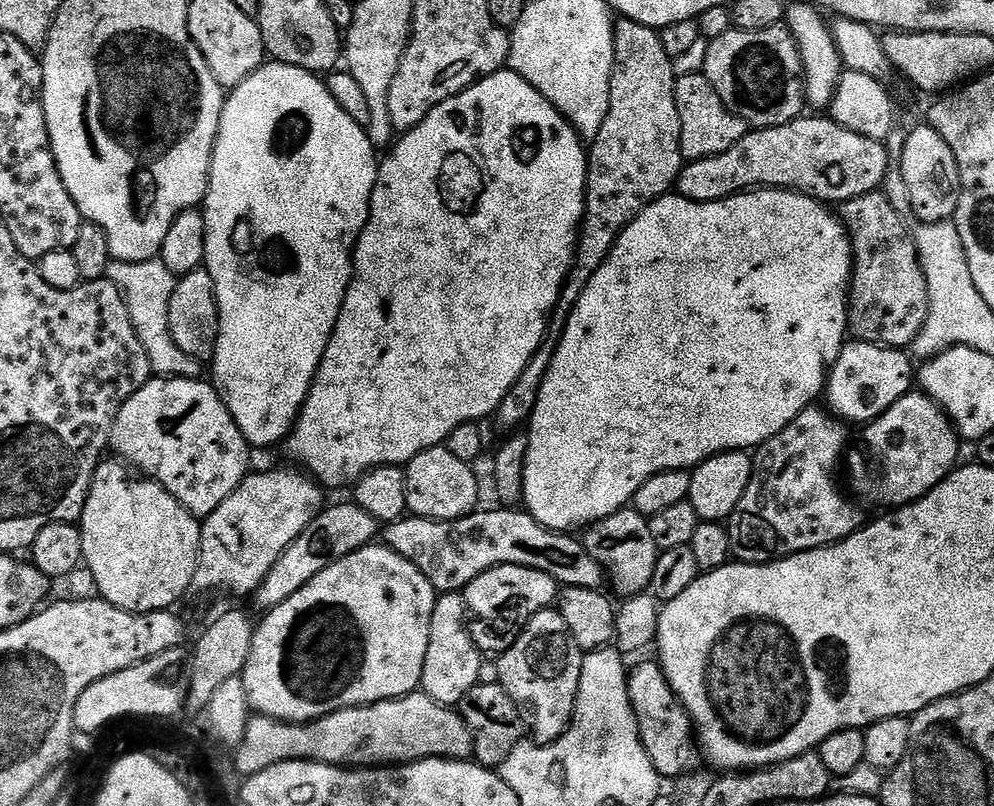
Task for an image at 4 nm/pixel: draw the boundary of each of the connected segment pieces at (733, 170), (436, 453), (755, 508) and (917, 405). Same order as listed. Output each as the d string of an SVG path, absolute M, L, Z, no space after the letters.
M804 114L799 120L786 122L786 126L750 130L744 135L742 142L730 146L730 150L705 160L685 163L674 188L687 200L696 200L700 204L724 200L728 196L749 190L783 188L789 192L801 192L803 196L813 196L818 201L836 206L839 200L851 202L854 198L883 189L884 180L890 171L888 163L890 163L890 157L885 141L854 134L854 130L846 130L837 120L827 115Z
M446 446L431 448L419 452L406 465L408 473L408 512L413 516L424 516L427 520L457 520L477 511L480 500L480 484L476 481L473 465L462 462L462 458L454 458Z
M813 406L802 410L802 414L798 414L798 418L790 422L790 426L786 426L786 430L774 434L774 438L755 449L750 486L746 486L742 502L738 502L738 506L726 521L732 554L737 561L745 564L770 564L773 560L795 556L797 552L826 548L854 535L864 527L866 517L860 513L861 505L849 499L845 489L836 485L836 467L839 464L841 467L850 448L847 432L849 429L845 421L833 416L831 411L821 408Z
M919 390L898 398L886 414L863 425L862 432L860 449L847 453L846 468L848 464L847 487L850 492L852 487L851 495L865 505L881 504L884 510L895 510L921 500L957 467L961 437L948 415Z

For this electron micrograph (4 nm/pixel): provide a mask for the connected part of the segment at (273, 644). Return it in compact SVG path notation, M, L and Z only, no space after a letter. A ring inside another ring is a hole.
M373 542L368 547L326 566L326 570L310 578L310 582L306 582L306 586L302 586L302 590L298 590L294 598L286 598L282 606L263 613L264 621L261 624L259 621L255 625L250 658L246 658L246 666L242 673L251 711L275 720L282 720L285 724L309 724L311 720L329 716L338 710L358 708L361 704L377 704L383 700L397 700L417 691L420 688L422 666L426 666L426 646L430 646L430 622L434 614L437 595L432 583L413 564L406 562L406 558L394 554L394 550L385 548L380 542Z

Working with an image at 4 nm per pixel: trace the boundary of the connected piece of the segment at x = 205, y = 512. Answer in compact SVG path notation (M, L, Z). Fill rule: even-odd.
M153 378L140 387L137 392L122 406L122 410L118 410L118 418L114 418L114 426L112 427L112 438L110 448L123 463L129 468L135 470L139 475L149 479L156 480L167 492L174 494L174 498L178 498L181 504L191 516L203 518L209 516L214 510L218 510L218 506L222 506L222 502L226 502L226 498L230 498L230 494L234 494L234 490L245 476L249 475L248 468L248 452L250 453L250 445L246 442L246 438L242 434L242 430L238 430L238 426L234 422L234 418L230 414L230 410L226 410L226 406L222 402L220 393L207 379L187 380L186 378Z

